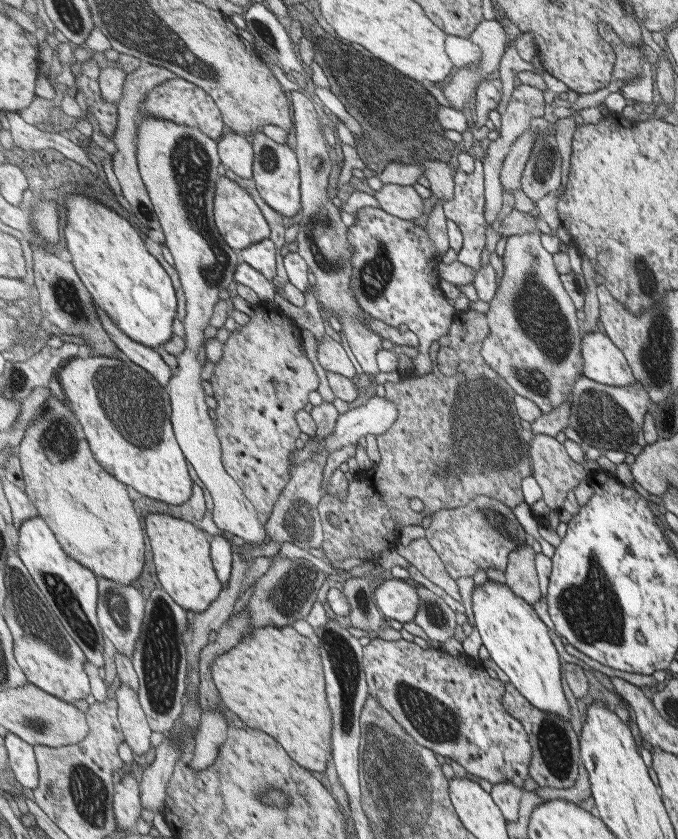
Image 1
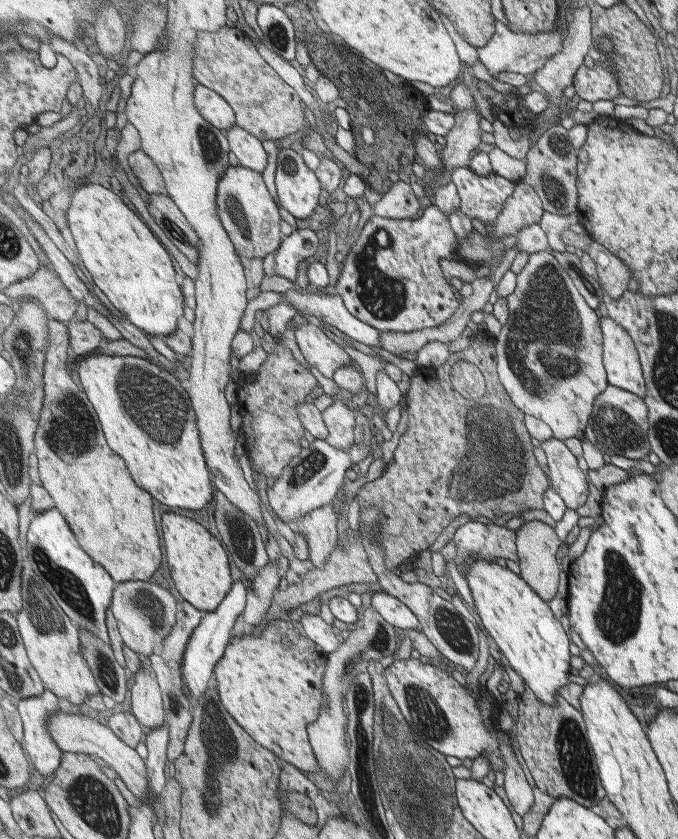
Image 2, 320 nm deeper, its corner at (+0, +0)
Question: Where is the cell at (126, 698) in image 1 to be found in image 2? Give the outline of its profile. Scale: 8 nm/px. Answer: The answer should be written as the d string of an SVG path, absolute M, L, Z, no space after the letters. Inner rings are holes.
M141 655L144 667L135 674L135 683L131 688L131 712L138 721L150 727L158 729L166 721L163 693L159 688L159 679L155 672L150 669L152 662L145 655Z

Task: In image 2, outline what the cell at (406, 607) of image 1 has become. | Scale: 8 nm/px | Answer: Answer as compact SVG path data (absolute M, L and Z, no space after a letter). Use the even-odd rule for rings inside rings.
M385 591L373 593L371 605L384 616L387 622L396 626L401 633L409 628L421 630L422 622L418 616L402 601Z

